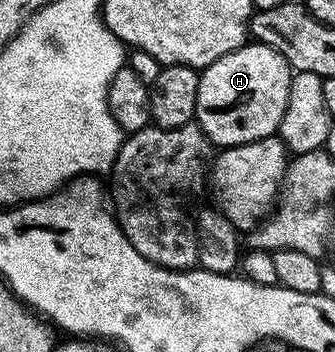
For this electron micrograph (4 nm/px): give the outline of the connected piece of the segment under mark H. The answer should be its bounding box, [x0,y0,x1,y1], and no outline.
[195,43,294,147]

